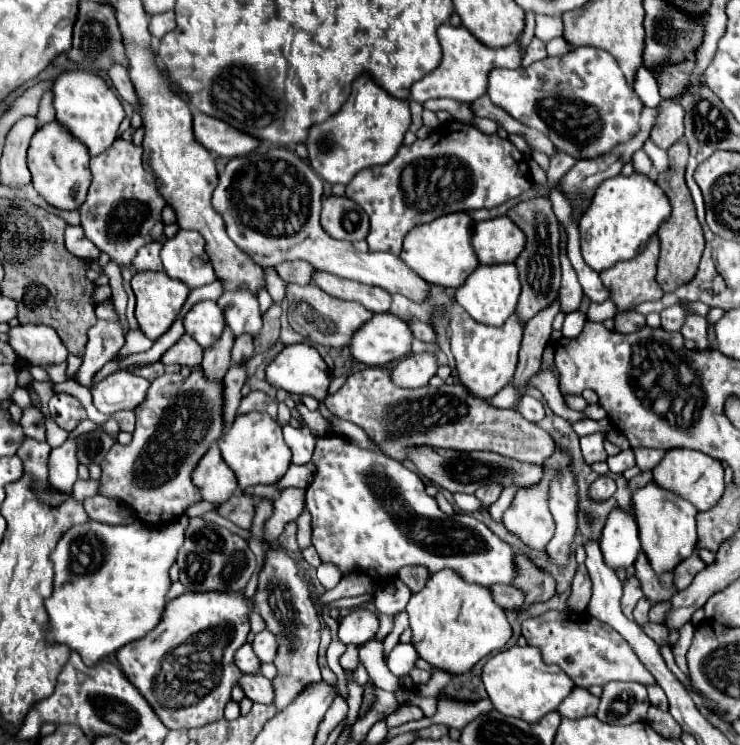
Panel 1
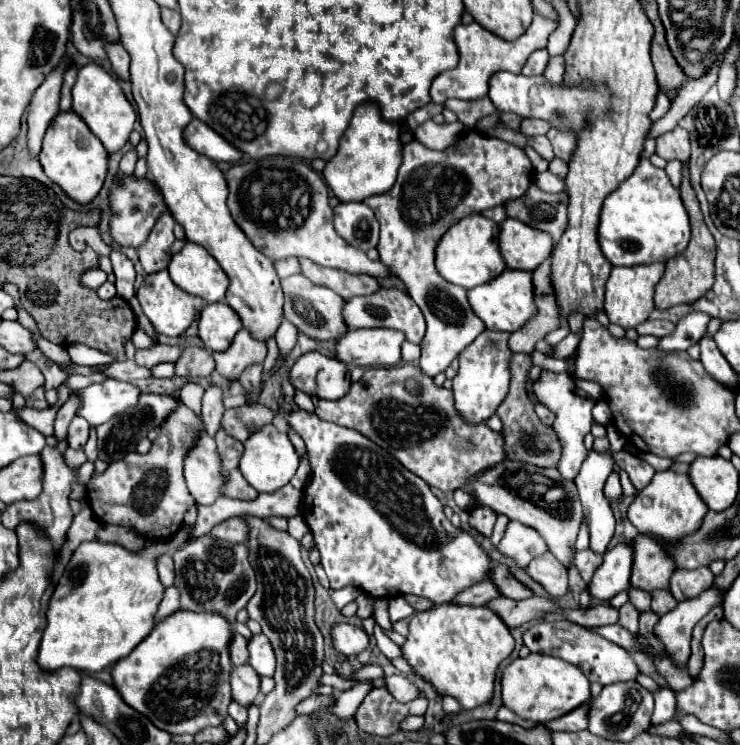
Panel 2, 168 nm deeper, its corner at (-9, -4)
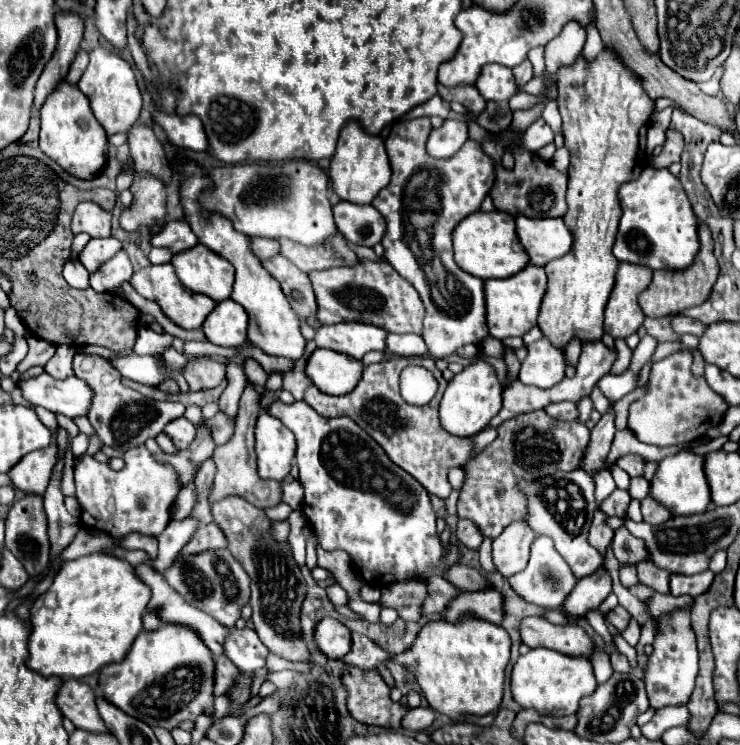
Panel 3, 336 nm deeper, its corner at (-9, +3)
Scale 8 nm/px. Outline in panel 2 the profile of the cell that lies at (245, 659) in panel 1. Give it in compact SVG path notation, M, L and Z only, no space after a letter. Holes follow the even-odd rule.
M232 633L230 637L230 645L228 645L228 651L230 651L230 659L232 663L238 667L238 665L246 665L248 663L248 651L246 651L246 639L240 635L240 633Z

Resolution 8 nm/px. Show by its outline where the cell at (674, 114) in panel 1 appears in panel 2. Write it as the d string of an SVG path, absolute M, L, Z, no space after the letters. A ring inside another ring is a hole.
M676 127L668 131L668 135L660 135L656 139L656 153L666 159L678 159L678 161L688 161L690 159L690 141L688 141L688 131L682 127Z

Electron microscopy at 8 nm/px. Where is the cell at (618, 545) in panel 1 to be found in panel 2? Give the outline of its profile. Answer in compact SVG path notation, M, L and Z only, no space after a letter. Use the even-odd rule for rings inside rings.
M618 545L610 551L606 551L604 555L604 563L596 569L592 581L588 583L588 593L590 597L598 599L598 601L608 601L612 599L614 595L618 595L620 591L626 591L630 587L628 579L630 579L630 571L632 571L632 547L630 545Z

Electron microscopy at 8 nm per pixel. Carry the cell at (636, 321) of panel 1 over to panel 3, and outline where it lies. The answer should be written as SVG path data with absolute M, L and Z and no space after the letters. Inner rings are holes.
M684 314L672 316L670 326L672 326L672 330L674 330L676 334L680 334L680 336L682 336L682 334L696 334L696 336L702 336L704 330L706 330L704 324L700 324L698 320L692 320L692 318L684 316Z

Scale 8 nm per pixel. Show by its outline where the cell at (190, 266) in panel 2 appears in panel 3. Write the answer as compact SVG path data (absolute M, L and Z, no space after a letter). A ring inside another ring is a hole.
M198 244L188 250L180 250L172 256L172 266L178 280L192 292L200 292L220 302L230 298L234 268L228 260Z

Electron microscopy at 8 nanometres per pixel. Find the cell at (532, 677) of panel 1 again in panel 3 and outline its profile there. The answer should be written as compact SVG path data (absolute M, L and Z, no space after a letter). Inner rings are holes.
M550 648L530 650L526 656L520 656L512 668L512 696L522 708L536 708L544 716L568 716L578 710L582 696L588 696L596 690L596 678L592 664L586 658L564 656Z

